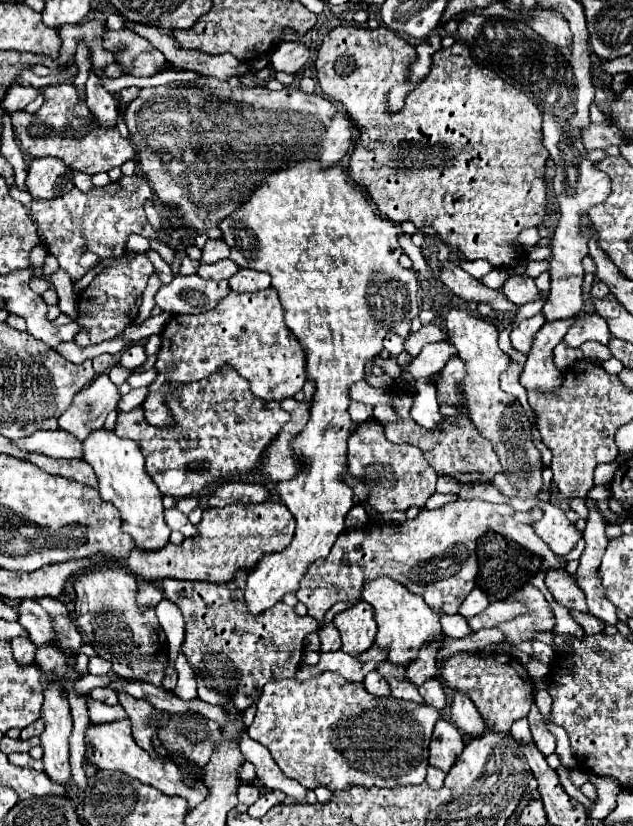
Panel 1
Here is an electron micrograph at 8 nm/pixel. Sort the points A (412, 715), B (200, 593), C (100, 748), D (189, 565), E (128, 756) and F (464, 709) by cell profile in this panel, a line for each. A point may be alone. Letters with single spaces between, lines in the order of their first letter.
A
B
C E
D
F

